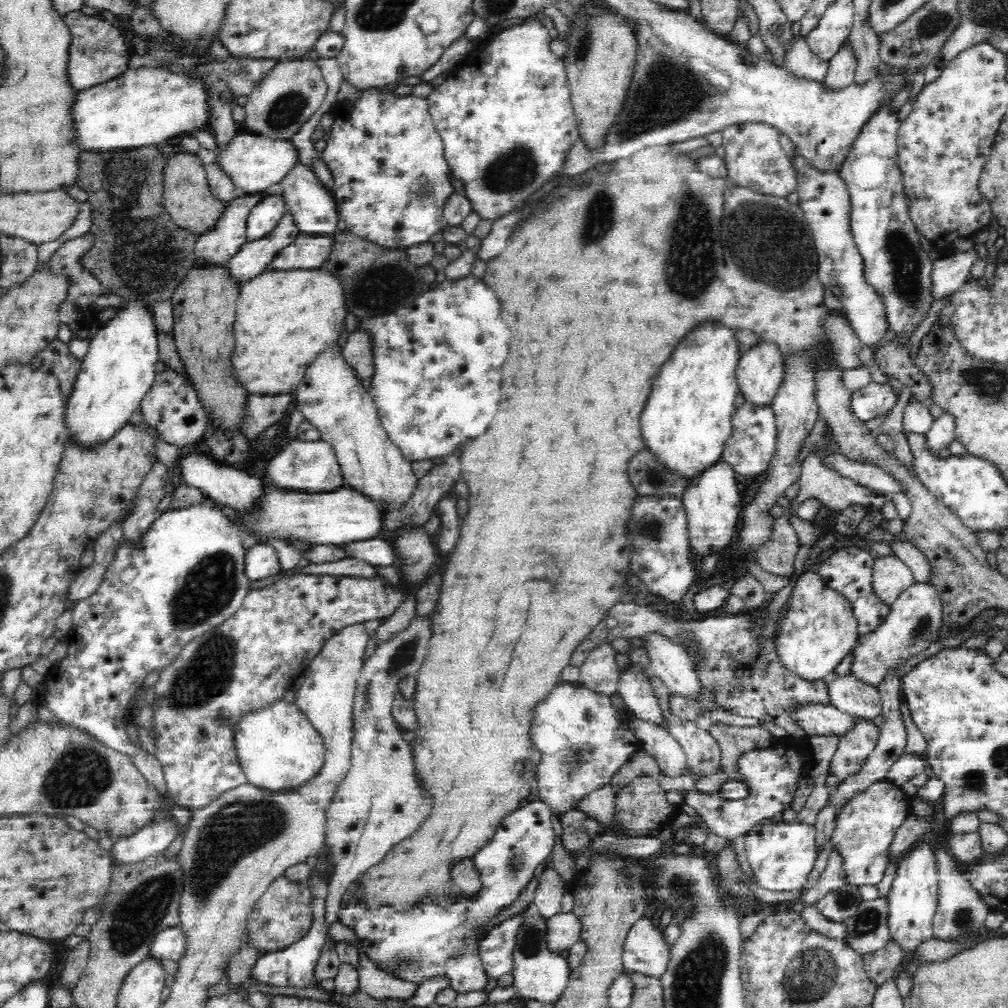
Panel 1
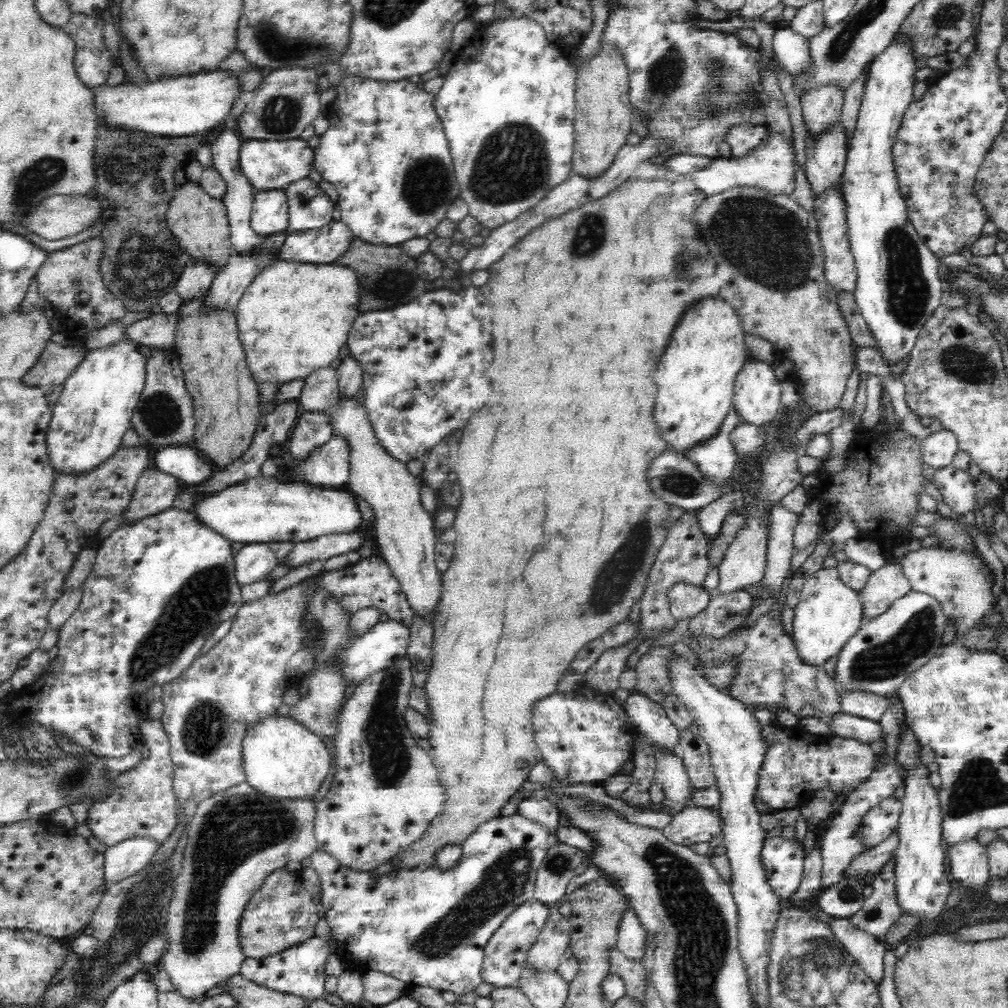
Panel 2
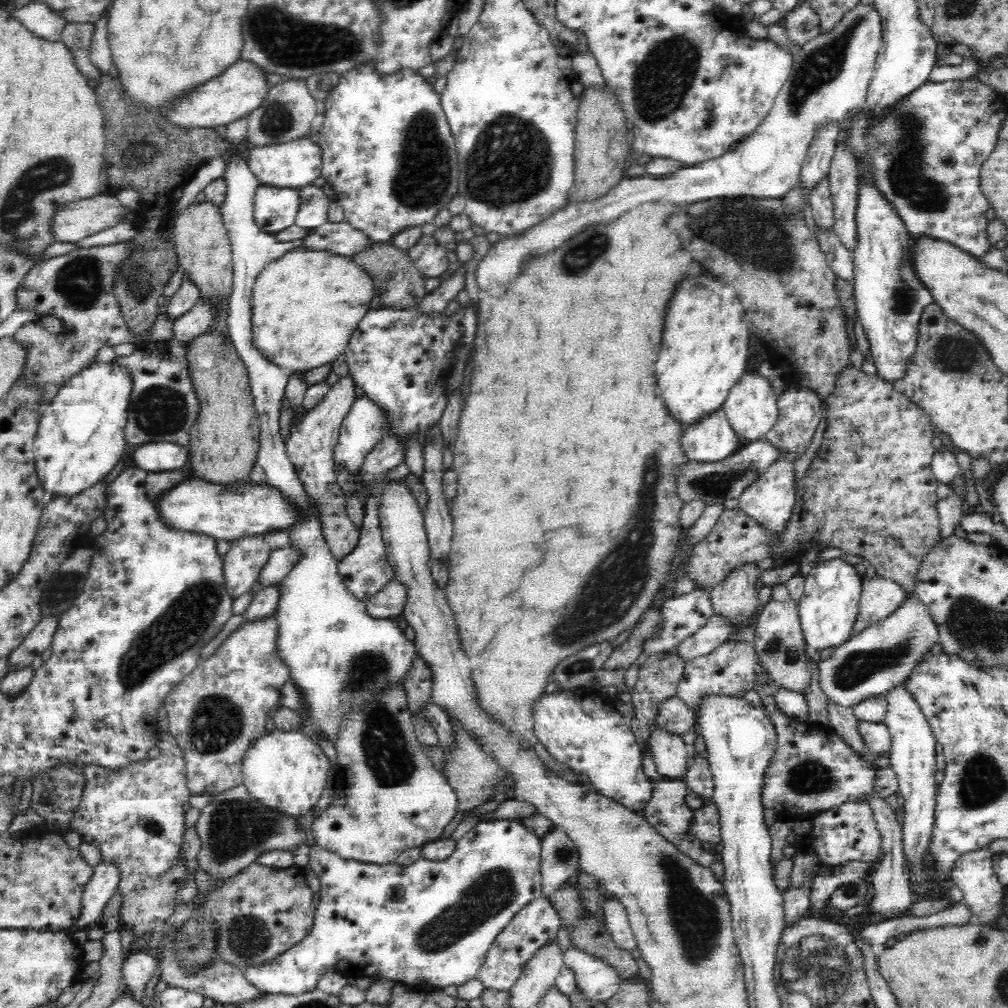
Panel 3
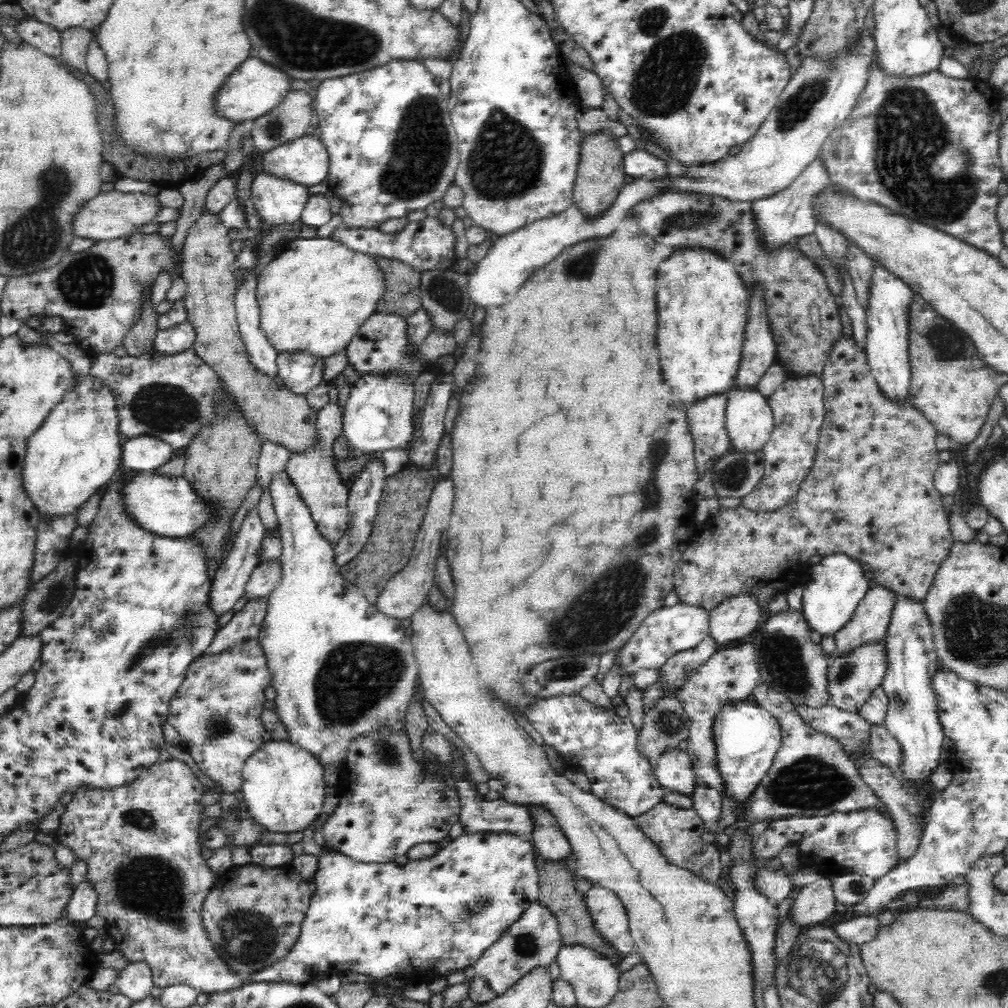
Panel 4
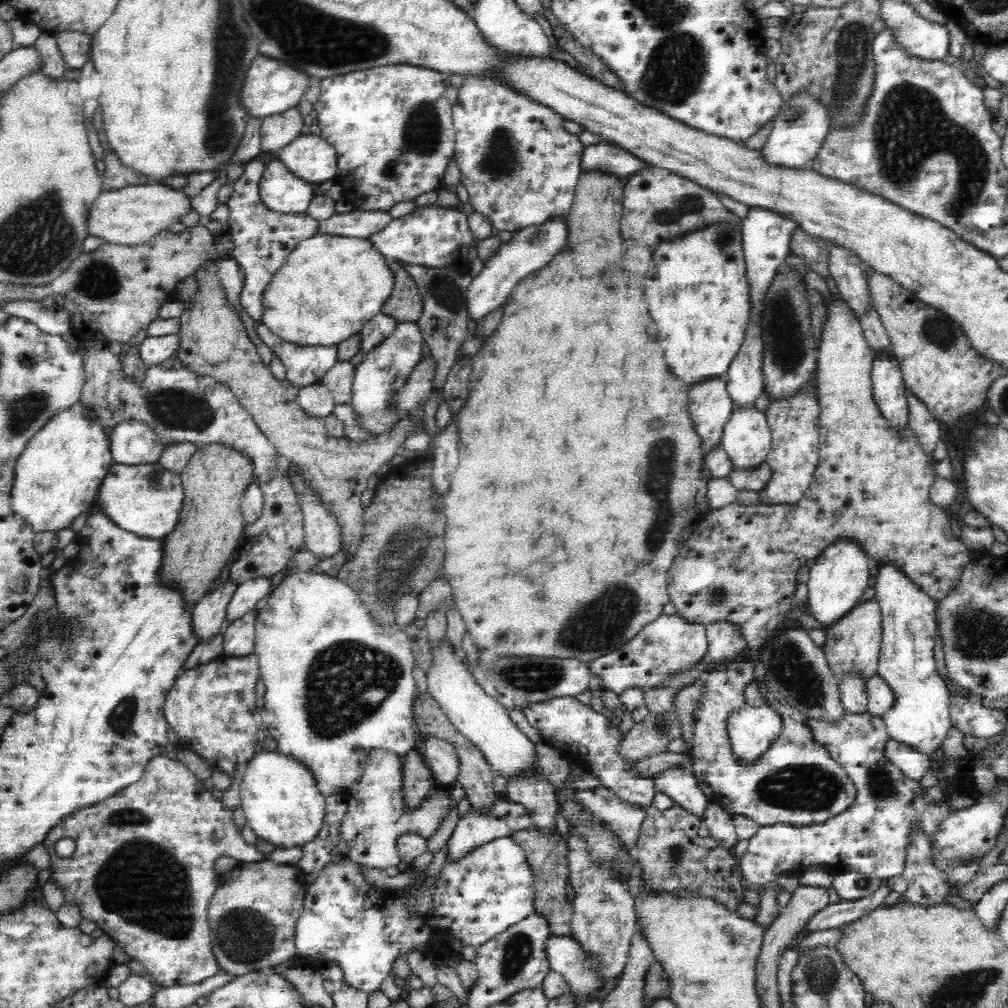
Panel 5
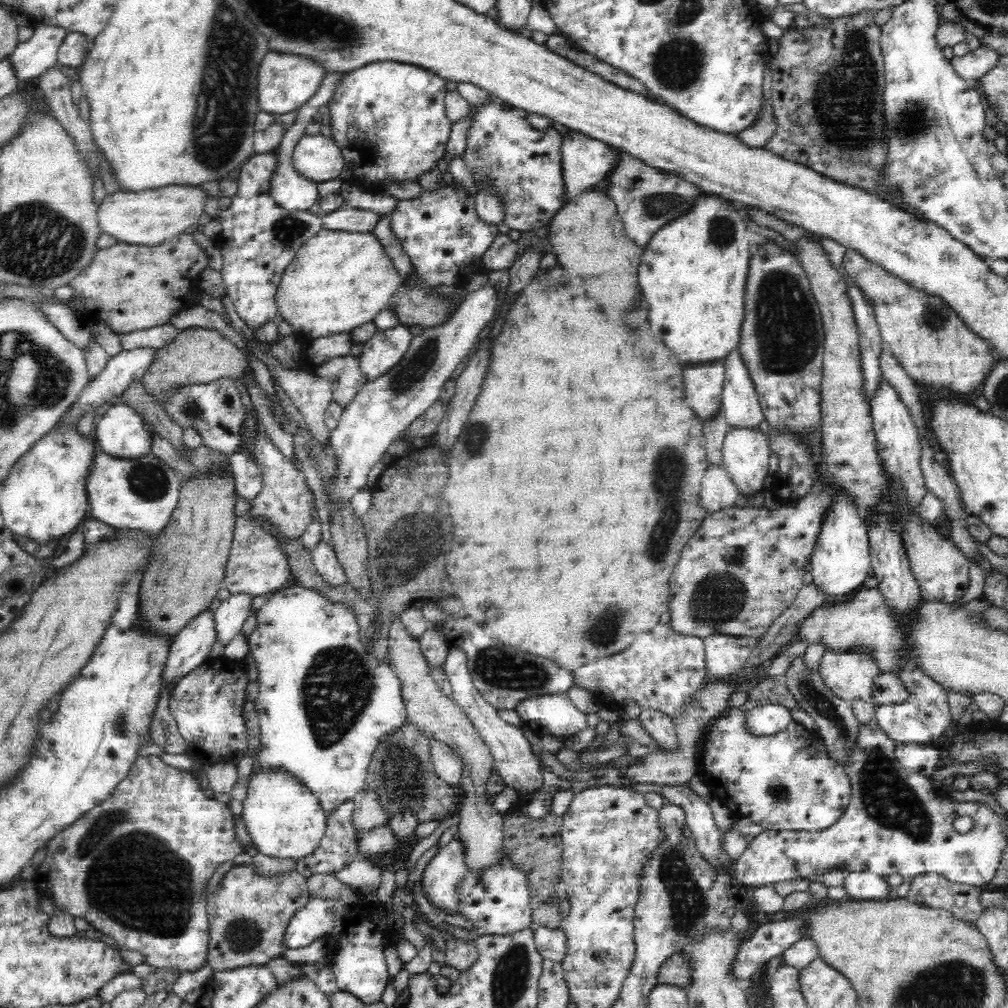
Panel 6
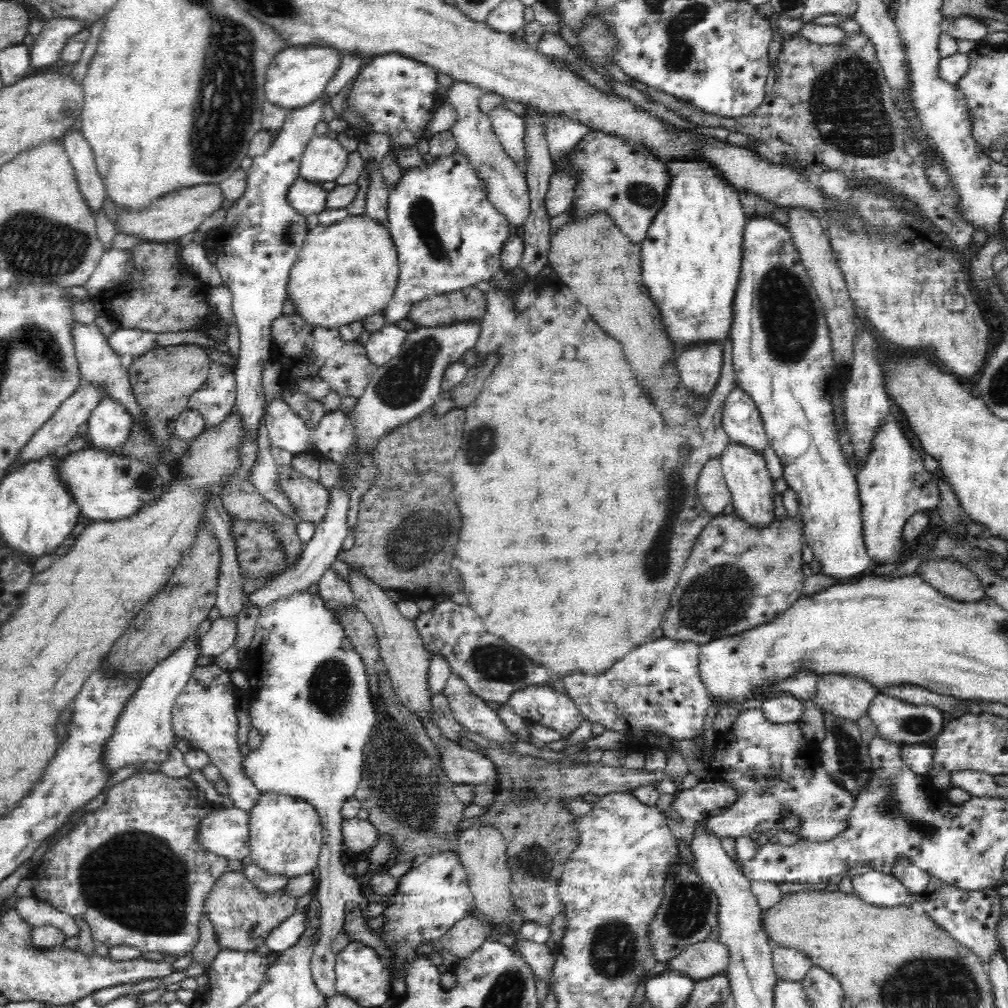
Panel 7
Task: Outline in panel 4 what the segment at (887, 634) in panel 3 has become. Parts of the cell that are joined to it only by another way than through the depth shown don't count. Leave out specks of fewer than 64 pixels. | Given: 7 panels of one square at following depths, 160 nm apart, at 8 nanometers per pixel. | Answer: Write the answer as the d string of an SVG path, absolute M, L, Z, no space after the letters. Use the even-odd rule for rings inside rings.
M884 640L855 648L846 656L833 656L828 665L828 692L831 703L846 712L859 712L859 708L870 698L872 690L882 682L886 670Z

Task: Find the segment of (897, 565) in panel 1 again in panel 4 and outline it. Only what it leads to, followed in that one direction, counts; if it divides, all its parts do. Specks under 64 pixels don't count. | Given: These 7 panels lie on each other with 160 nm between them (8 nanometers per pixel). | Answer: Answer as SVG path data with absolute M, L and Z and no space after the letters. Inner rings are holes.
M880 585L868 589L852 618L833 635L835 655L843 657L855 648L882 641L894 606L895 596L891 590Z

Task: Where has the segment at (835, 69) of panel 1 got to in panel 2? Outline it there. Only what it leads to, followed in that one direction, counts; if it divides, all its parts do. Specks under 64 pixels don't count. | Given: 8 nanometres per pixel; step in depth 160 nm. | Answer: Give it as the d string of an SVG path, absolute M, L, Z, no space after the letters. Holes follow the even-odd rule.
M838 85L810 89L803 97L803 120L810 136L819 137L830 125L835 125L841 120L844 94Z

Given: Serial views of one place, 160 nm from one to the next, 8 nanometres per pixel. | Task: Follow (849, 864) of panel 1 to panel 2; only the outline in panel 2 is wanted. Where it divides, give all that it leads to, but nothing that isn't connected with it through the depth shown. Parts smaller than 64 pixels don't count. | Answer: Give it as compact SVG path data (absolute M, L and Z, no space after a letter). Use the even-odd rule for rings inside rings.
M895 797L886 798L874 806L857 826L857 838L862 840L865 851L892 835L898 827L900 816L901 800Z

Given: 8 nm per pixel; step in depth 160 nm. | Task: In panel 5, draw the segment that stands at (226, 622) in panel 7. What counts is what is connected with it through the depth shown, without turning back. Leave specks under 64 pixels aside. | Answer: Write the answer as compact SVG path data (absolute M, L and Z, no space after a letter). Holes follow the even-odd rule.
M256 578L248 580L242 586L237 586L232 598L228 600L227 612L224 619L229 624L232 621L241 619L244 615L254 611L254 607L264 596L270 592L271 580Z

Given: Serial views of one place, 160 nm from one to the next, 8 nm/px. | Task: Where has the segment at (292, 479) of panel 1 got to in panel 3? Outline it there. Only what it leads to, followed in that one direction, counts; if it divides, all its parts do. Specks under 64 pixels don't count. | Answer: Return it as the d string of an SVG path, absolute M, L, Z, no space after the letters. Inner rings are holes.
M365 394L355 397L341 424L337 446L333 449L335 470L348 470L356 475L364 462L365 456L380 444L382 438L386 436L386 429L388 428L389 415L385 414L385 411L377 407Z

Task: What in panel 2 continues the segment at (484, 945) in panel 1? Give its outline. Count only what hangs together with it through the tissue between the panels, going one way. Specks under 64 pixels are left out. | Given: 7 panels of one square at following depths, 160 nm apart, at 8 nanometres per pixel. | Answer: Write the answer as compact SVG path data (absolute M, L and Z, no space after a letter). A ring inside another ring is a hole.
M531 898L518 906L500 928L494 932L484 947L485 955L481 968L483 982L492 985L493 988L518 987L521 972L527 964L527 954L530 947L544 930L548 918L550 918L550 907L535 898Z

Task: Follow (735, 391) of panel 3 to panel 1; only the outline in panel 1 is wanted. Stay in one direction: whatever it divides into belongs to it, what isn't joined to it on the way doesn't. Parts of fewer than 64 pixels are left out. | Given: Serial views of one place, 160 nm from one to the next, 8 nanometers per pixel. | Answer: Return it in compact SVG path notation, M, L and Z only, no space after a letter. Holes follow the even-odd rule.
M771 342L746 350L736 368L738 392L756 407L771 406L784 380L784 356Z

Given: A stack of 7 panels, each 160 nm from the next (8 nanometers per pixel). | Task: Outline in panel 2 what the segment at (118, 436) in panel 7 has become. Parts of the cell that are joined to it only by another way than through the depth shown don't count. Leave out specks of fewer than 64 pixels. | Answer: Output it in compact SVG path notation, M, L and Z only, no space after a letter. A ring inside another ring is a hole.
M168 446L155 450L152 466L186 484L198 484L212 476L214 467L198 450L192 450L188 446Z

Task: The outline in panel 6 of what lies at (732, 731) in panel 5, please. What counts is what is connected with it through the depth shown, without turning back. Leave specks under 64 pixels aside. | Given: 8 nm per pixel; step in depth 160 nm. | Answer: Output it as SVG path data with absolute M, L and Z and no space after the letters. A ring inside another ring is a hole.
M781 704L758 705L745 712L745 730L754 736L776 734L793 722L790 709Z

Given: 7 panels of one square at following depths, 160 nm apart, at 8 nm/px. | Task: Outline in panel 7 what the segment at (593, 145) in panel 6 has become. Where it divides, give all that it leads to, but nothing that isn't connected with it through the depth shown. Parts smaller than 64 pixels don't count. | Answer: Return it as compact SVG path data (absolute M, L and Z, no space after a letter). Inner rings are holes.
M546 120L545 135L553 160L568 154L572 146L586 134L590 128L577 120ZM564 169L556 171L549 180L549 187L544 198L544 207L548 217L555 217L566 212L574 196L574 177Z

